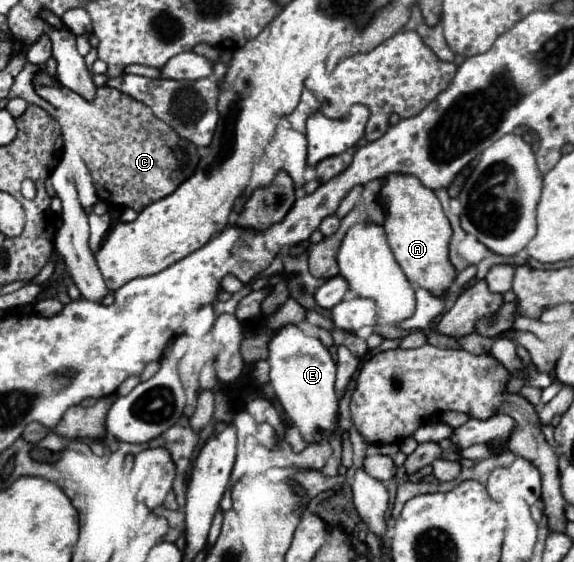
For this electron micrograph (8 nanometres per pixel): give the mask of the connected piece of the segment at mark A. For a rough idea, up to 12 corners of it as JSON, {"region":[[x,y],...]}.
{"region":[[388,174],[376,202],[412,286],[444,294],[456,270],[436,194]]}

